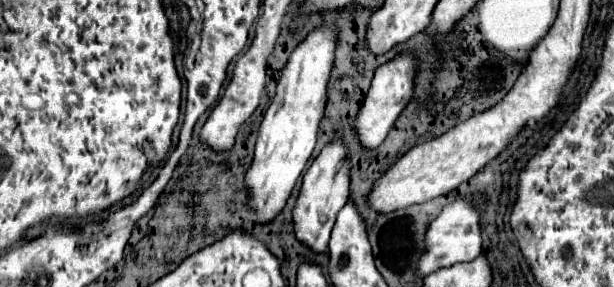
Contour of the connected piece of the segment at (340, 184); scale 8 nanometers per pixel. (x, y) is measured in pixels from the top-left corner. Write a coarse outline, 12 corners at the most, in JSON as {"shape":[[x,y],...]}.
{"shape":[[344,145],[322,149],[292,209],[294,235],[328,251],[350,187]]}

